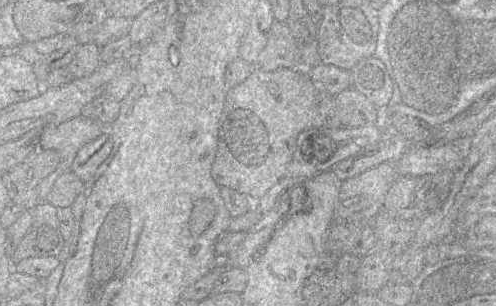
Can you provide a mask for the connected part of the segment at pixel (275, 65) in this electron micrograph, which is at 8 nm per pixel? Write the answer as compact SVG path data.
M277 19L273 21L266 46L259 55L257 67L264 71L302 68L300 45L286 22Z

